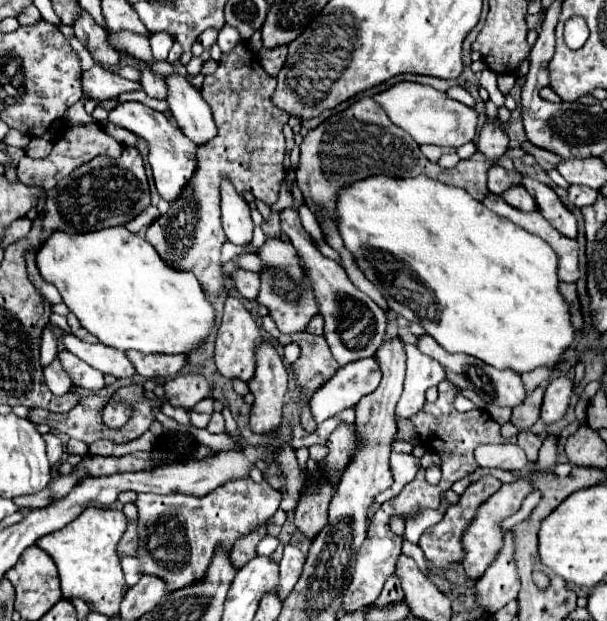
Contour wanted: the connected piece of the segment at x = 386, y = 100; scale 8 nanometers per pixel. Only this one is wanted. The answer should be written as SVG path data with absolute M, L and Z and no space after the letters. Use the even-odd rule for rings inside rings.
M400 80L398 84L376 94L374 100L386 110L390 120L406 130L418 144L436 144L436 146L462 146L476 136L476 118L478 114L464 106L462 102L452 100L446 92L440 92L432 86Z

